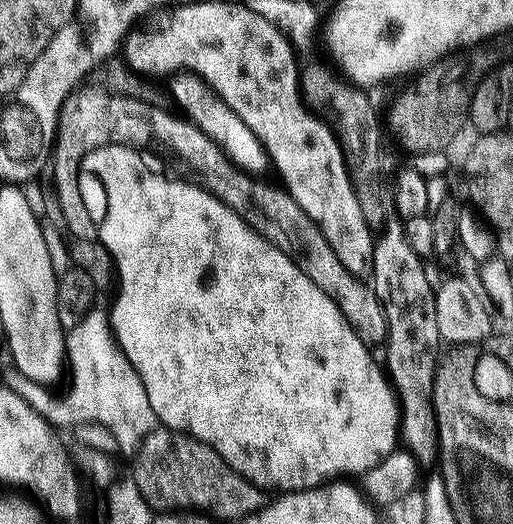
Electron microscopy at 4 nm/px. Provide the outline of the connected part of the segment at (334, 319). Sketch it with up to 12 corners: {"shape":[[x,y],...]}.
{"shape":[[102,145],[111,335],[255,487],[397,450],[369,344],[195,182]]}

